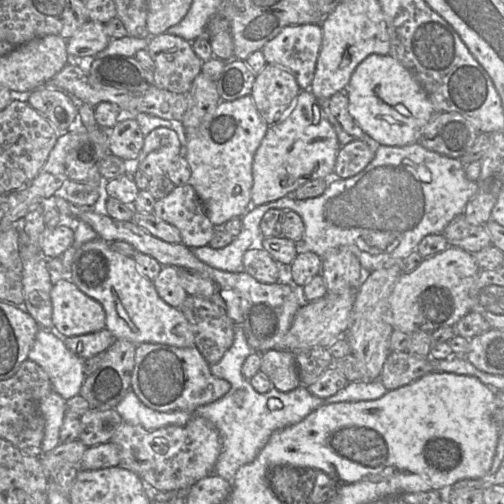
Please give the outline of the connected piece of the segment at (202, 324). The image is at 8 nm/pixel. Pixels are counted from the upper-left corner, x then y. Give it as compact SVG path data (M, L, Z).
M187 296L180 311L194 334L195 347L209 365L219 362L234 341L234 323L209 299Z

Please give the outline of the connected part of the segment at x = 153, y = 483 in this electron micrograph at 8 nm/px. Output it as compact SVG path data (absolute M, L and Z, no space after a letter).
M193 416L183 426L170 425L153 431L146 430L141 425L124 422L110 442L113 442L119 450L119 467L135 472L149 485L149 489L176 492L176 494L186 494L193 484L214 474L214 467L222 450L221 436L217 427L210 420L200 416Z

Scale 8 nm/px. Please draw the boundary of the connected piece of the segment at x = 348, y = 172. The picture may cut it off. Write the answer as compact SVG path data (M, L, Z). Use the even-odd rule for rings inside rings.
M355 140L342 146L337 154L334 177L350 178L373 160L373 151L363 140Z

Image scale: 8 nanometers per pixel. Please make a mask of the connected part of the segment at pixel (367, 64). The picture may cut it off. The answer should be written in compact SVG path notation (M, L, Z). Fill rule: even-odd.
M390 54L367 56L352 73L347 92L349 113L363 132L380 145L403 147L417 143L423 128L435 113L432 103L419 82Z

